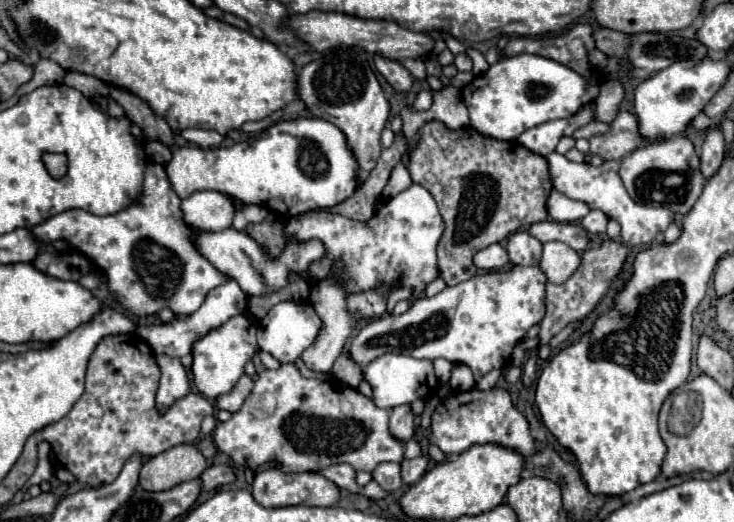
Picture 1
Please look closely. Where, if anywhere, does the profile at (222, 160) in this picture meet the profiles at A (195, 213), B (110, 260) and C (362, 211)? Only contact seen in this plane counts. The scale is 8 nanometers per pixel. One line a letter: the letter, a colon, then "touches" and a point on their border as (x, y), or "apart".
A: touches (208, 189)
B: touches (171, 184)
C: touches (341, 200)

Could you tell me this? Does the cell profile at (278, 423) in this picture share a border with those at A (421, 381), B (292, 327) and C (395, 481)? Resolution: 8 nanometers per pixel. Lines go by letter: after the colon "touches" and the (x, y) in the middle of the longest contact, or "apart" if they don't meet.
A: touches (379, 406)
B: touches (289, 362)
C: touches (383, 462)

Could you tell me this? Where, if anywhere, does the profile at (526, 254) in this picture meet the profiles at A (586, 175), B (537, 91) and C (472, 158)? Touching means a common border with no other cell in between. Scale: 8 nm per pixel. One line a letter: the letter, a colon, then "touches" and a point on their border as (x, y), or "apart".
A: apart
B: apart
C: touches (514, 232)

